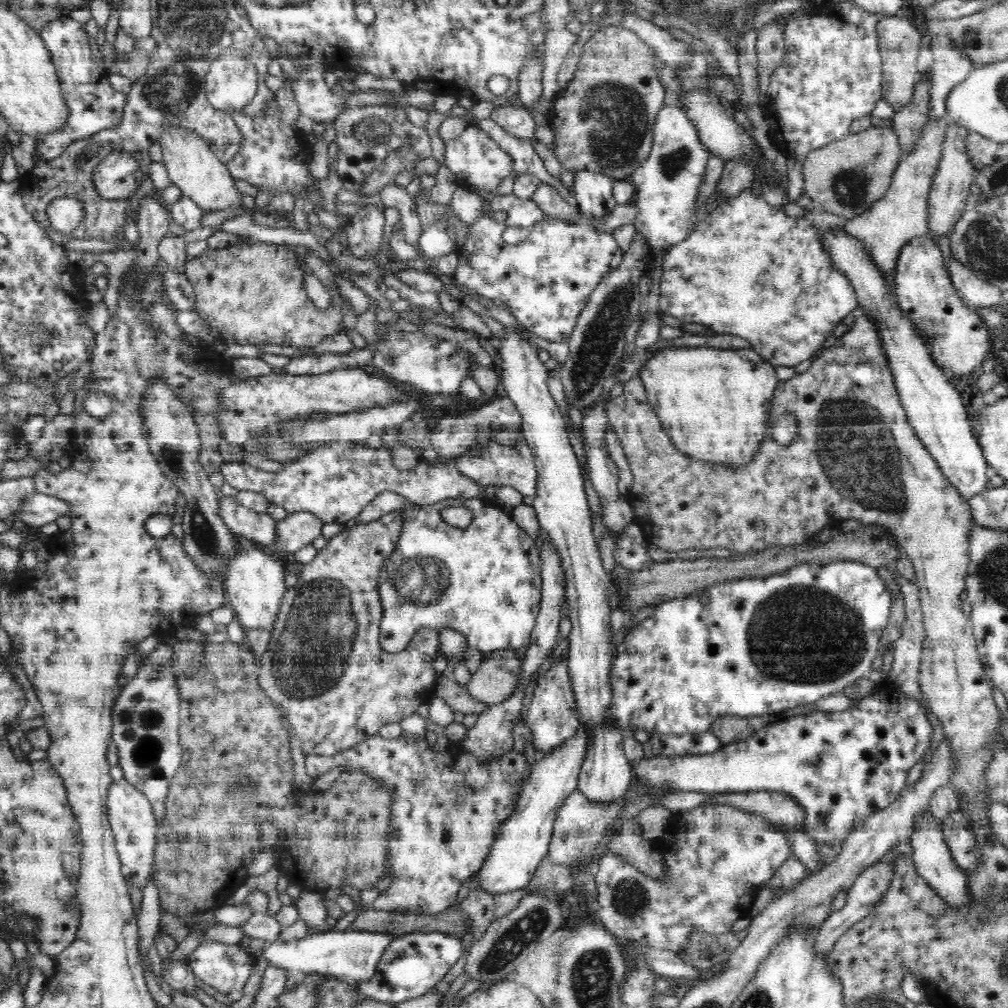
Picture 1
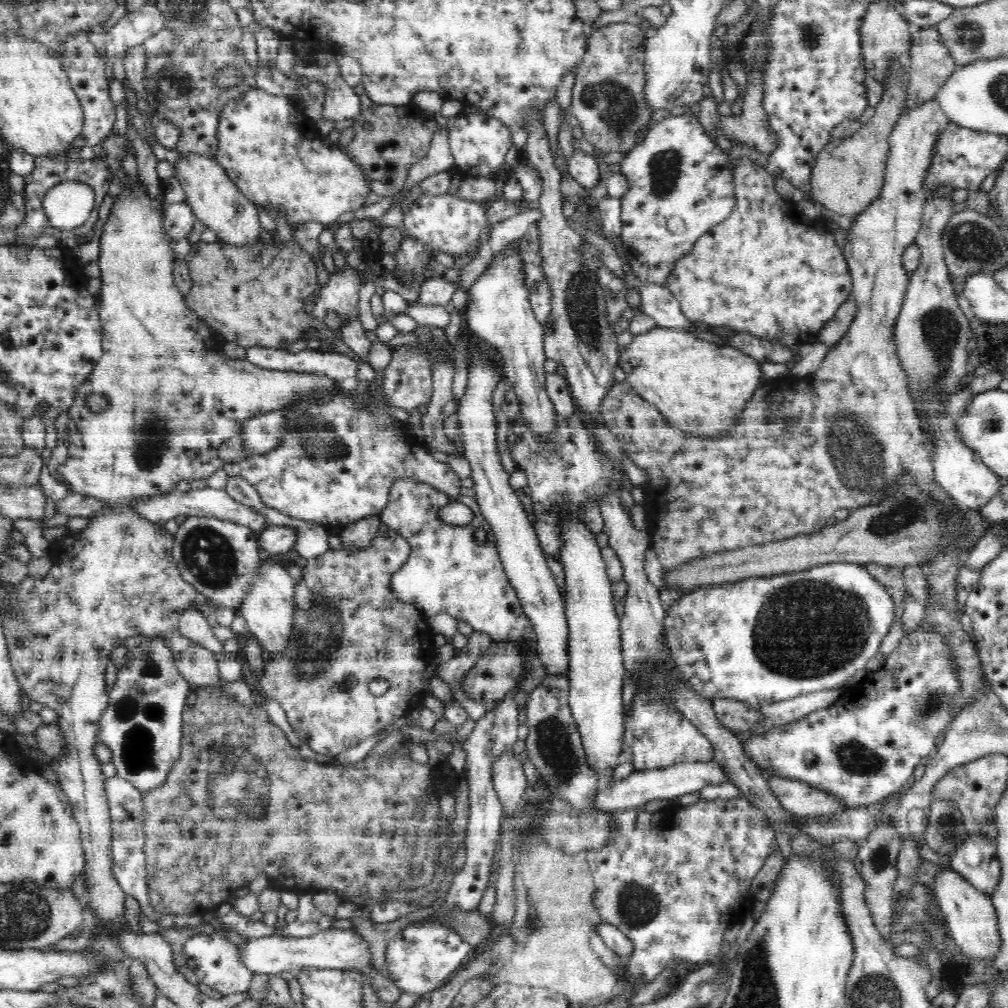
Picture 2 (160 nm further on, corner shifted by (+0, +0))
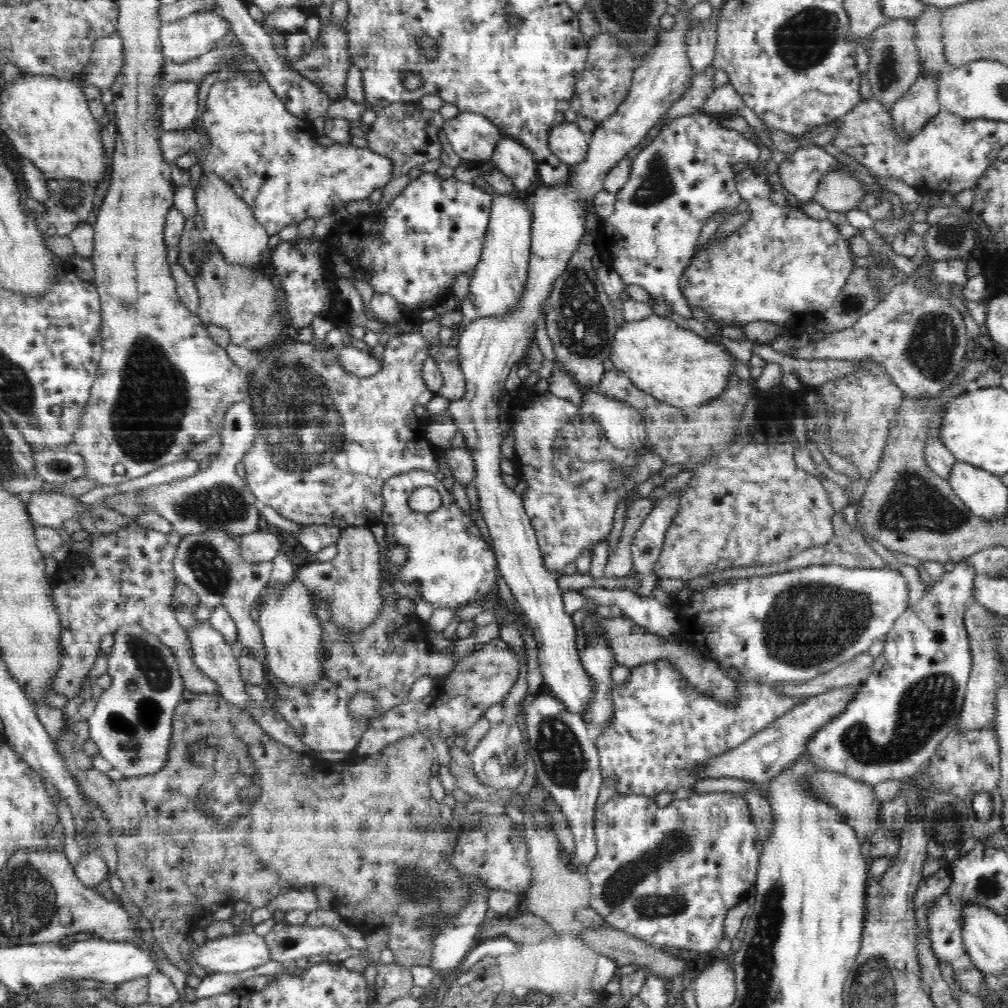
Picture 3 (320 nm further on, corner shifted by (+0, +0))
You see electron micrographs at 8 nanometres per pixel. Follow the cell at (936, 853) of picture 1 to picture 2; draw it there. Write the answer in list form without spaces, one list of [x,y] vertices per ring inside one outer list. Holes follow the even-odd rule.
[[[950,866],[941,867],[943,871],[934,882],[933,892],[946,924],[949,924],[950,936],[954,937],[954,942],[961,952],[972,960],[996,959],[1002,939],[993,901],[980,890],[974,889],[968,880],[954,872]]]

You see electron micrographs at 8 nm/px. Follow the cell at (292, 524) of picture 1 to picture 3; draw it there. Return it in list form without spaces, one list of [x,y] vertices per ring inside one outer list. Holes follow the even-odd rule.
[[[263,526],[239,538],[240,559],[250,564],[273,561],[281,551],[281,543],[278,530]]]

